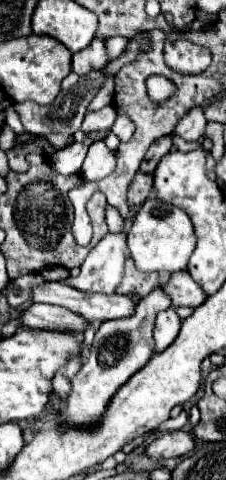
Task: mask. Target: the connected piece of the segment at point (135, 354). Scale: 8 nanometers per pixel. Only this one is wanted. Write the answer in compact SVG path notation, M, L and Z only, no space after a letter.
M154 288L146 298L136 302L134 314L118 320L106 320L96 330L90 358L82 364L80 372L72 380L72 392L66 398L66 410L60 412L60 420L72 426L90 426L96 424L102 410L106 408L110 396L140 368L144 368L150 358L154 356L154 320L160 308L168 308L170 298L160 290Z

